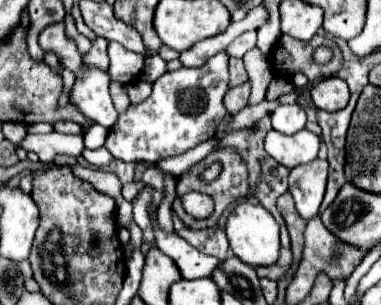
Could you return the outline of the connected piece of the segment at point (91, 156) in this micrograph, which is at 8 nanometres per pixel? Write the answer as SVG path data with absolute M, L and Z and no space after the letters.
M99 147L99 149L95 149L95 151L85 149L85 151L83 151L83 157L85 157L91 165L95 165L95 167L103 167L103 165L109 165L109 163L113 161L113 157L107 153L105 147Z

